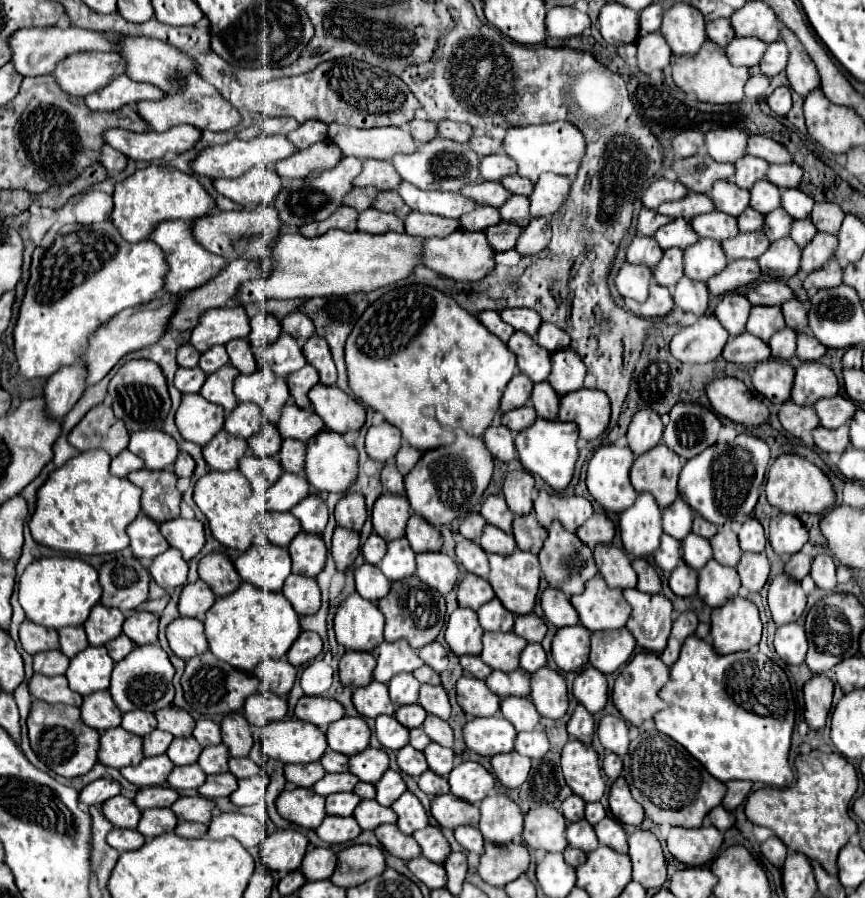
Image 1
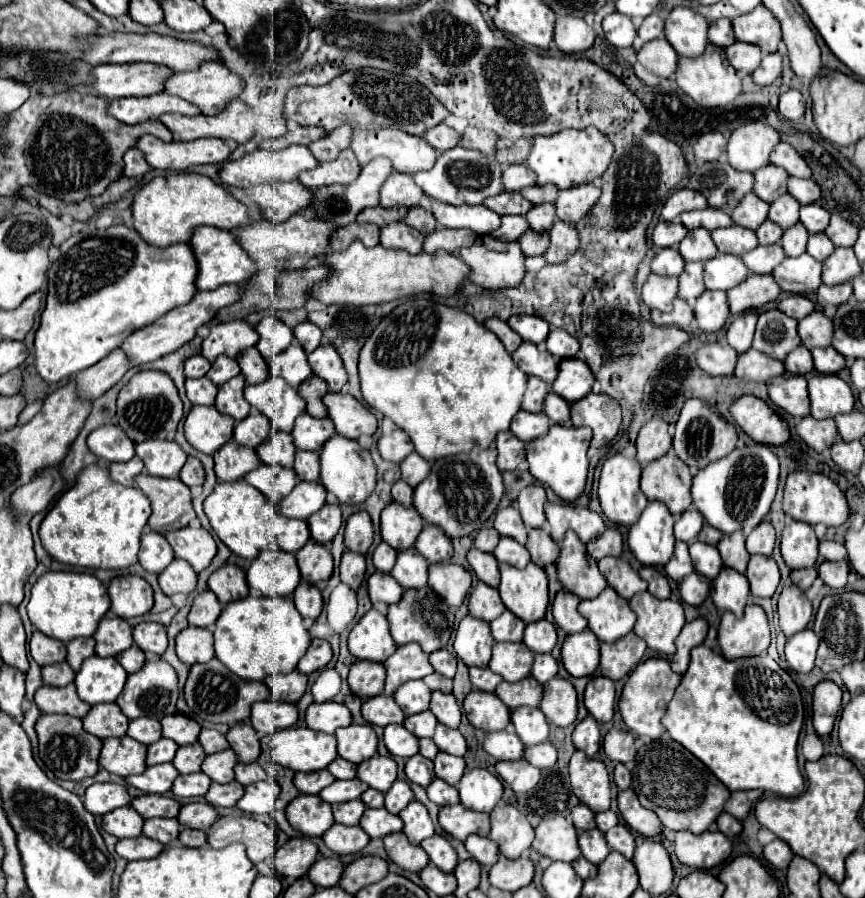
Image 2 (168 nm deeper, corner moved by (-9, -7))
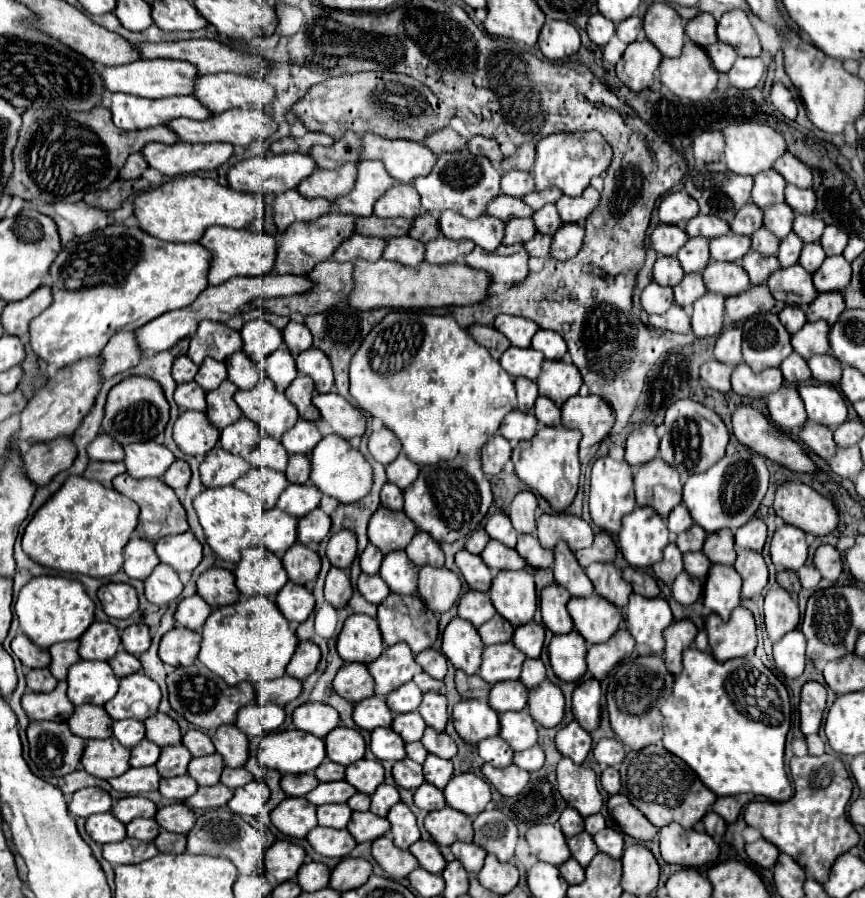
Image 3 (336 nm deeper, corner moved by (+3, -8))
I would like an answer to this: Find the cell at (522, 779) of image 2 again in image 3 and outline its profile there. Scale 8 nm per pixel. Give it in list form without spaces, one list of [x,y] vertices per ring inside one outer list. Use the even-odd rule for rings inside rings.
[[[486,763],[486,765],[482,767],[482,773],[484,773],[486,781],[488,781],[490,785],[494,785],[496,791],[498,791],[500,795],[504,795],[504,797],[514,797],[514,795],[518,795],[518,793],[526,787],[526,783],[528,783],[528,773],[522,771],[522,769],[516,767],[516,765],[510,765],[510,767],[506,767],[506,769],[496,769],[496,767],[492,767],[492,765]]]

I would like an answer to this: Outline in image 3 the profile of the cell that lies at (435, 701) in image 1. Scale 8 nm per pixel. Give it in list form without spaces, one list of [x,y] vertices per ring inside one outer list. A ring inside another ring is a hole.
[[[424,693],[422,705],[418,709],[418,713],[424,717],[426,725],[436,729],[436,731],[444,731],[446,721],[448,721],[448,711],[446,711],[446,697],[440,693]]]

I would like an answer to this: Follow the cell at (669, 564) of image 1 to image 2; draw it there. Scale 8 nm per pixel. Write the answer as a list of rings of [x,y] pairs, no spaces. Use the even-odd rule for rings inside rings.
[[[676,542],[676,550],[674,550],[674,556],[672,560],[664,566],[664,572],[668,574],[668,578],[680,582],[684,576],[688,576],[692,572],[692,560],[690,560],[690,554],[688,554],[688,544],[684,542]]]

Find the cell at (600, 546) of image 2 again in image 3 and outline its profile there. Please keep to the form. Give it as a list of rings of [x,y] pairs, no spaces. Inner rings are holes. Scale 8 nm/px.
[[[602,531],[602,533],[598,533],[598,535],[594,537],[592,547],[576,551],[576,559],[578,559],[578,563],[580,563],[582,567],[588,567],[588,565],[594,563],[594,561],[612,563],[614,557],[616,557],[616,551],[618,551],[618,549],[616,549],[612,537]]]

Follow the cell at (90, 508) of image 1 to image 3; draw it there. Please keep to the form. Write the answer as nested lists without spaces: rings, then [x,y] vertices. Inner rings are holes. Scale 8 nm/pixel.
[[[74,475],[36,511],[24,531],[22,549],[42,567],[110,577],[122,569],[122,549],[138,525],[138,513],[138,505],[116,489],[106,489],[96,481]]]

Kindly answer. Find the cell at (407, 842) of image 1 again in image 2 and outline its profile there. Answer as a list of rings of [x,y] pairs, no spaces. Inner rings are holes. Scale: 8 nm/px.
[[[394,832],[394,834],[384,836],[384,846],[386,846],[388,858],[404,870],[420,872],[430,862],[424,848],[410,844],[408,838],[404,836],[404,832]]]

